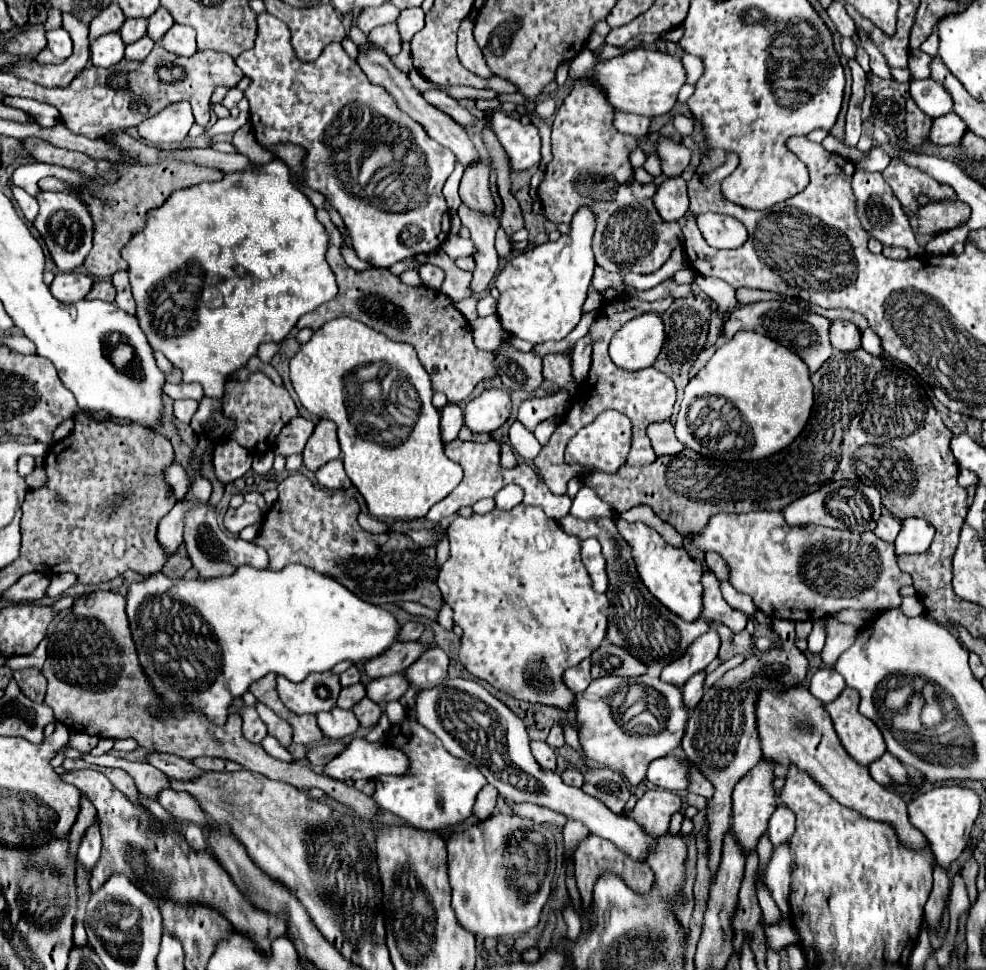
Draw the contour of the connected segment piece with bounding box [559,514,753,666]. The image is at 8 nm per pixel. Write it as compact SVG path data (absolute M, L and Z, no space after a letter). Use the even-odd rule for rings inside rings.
M567 514L563 520L559 520L559 524L567 534L577 536L579 540L597 538L603 546L603 554L607 560L607 574L609 574L607 598L611 602L611 608L607 608L607 622L609 622L607 642L631 652L631 656L635 656L637 660L643 660L645 664L655 662L659 666L667 666L671 660L677 660L679 656L683 656L683 652L687 652L687 648L693 644L693 640L699 634L713 628L713 630L717 630L717 634L721 638L721 650L719 650L721 662L727 662L729 658L733 658L737 654L745 654L745 656L753 654L752 637L745 630L735 634L729 628L725 628L723 624L707 622L703 618L685 622L685 620L679 620L679 616L675 616L673 612L667 612L667 608L663 608L663 604L659 604L659 600L655 600L647 592L647 588L643 588L643 582L639 580L639 572L635 572L635 562L629 554L629 544L619 536L613 520L579 520L579 518L573 518L571 514ZM615 542L621 544L617 550L613 546Z

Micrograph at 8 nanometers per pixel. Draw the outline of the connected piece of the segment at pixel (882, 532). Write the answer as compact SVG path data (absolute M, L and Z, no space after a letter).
M885 514L885 516L879 518L877 528L875 528L875 534L881 540L885 540L885 542L895 542L899 530L901 530L901 522L897 518L893 518L891 514Z

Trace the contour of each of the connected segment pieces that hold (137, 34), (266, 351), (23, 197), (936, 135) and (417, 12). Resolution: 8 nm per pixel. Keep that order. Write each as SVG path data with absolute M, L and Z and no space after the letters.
M131 18L131 20L125 20L125 24L121 26L119 34L121 34L121 40L125 44L133 44L137 42L139 38L143 38L147 32L147 20L145 18Z
M261 344L261 346L259 346L257 356L259 356L265 364L269 364L269 362L271 362L271 358L279 352L279 348L281 348L281 344Z
M11 184L11 190L13 190L13 196L15 196L15 200L17 200L19 208L23 210L25 218L33 222L33 218L37 216L37 210L39 210L39 206L37 206L37 200L35 200L31 194L27 194L23 188L15 186L15 184Z
M949 112L947 116L939 116L939 120L933 120L933 126L929 130L929 142L935 146L957 144L965 130L967 124L955 112Z
M407 8L397 18L397 28L403 42L411 42L411 38L425 26L425 12L421 8Z

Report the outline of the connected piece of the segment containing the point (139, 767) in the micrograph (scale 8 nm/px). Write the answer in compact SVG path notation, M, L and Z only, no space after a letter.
M85 754L85 762L99 764L99 766L115 766L115 768L125 770L135 780L135 786L139 788L139 792L153 800L157 800L157 796L163 788L171 788L169 778L163 772L159 772L157 768L153 768L151 764L129 762L125 758L115 758L113 754L103 754L103 756Z

